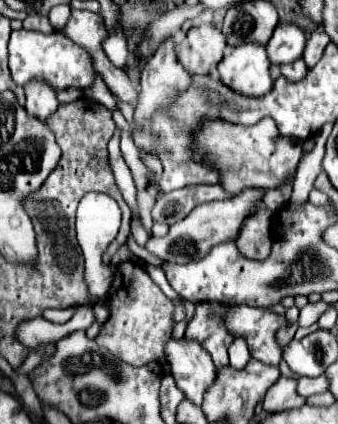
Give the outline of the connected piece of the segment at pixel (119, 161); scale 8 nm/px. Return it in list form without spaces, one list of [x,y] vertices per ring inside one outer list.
[[[114,130],[114,136],[110,138],[108,142],[108,152],[110,152],[110,164],[112,164],[112,170],[114,170],[114,176],[116,176],[116,184],[124,196],[124,200],[128,202],[128,206],[132,210],[138,210],[138,204],[136,204],[136,186],[134,186],[134,180],[132,180],[132,174],[130,174],[130,168],[126,166],[122,154],[120,154],[120,134],[122,130]]]

